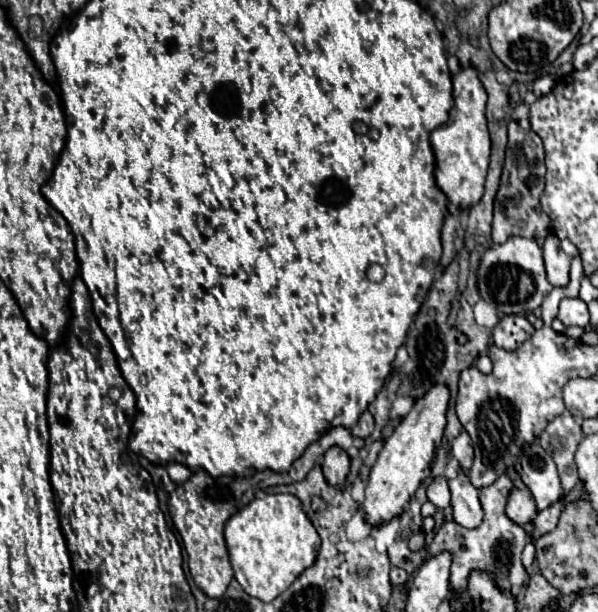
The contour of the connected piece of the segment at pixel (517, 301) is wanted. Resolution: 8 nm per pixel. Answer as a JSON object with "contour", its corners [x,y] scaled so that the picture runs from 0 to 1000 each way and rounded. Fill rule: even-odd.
{"contour":[[[851,387],[838,400],[821,400],[801,430],[798,469],[801,482],[841,515],[881,515],[898,508],[915,479],[925,472],[911,449],[908,410],[895,391],[881,387]]]}

